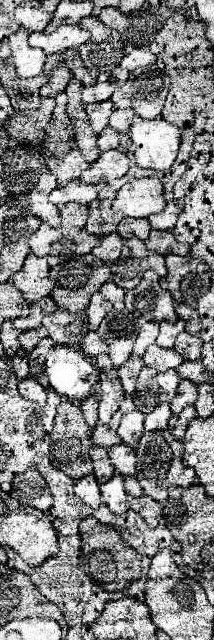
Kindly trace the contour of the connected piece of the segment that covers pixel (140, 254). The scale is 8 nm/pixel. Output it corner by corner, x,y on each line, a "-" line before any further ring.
130,238
124,242
122,254
116,262
110,264
112,270
112,280
120,286
120,288
136,288
140,282
140,276
146,270
154,270
160,276
166,274
164,268
164,256
146,250
144,242
138,238

